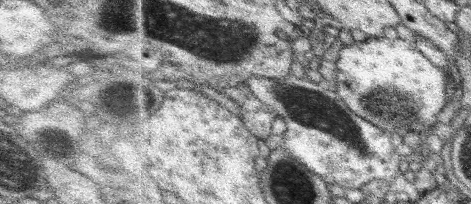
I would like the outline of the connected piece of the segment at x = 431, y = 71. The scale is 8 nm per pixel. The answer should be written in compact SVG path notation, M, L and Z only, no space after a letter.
M371 37L366 41L356 41L344 46L336 60L337 94L346 102L353 112L366 120L373 121L379 128L385 129L391 135L398 133L405 137L408 132L417 132L436 126L440 112L446 108L450 99L446 97L446 84L450 84L451 76L445 69L439 68L429 60L417 46L401 38Z

